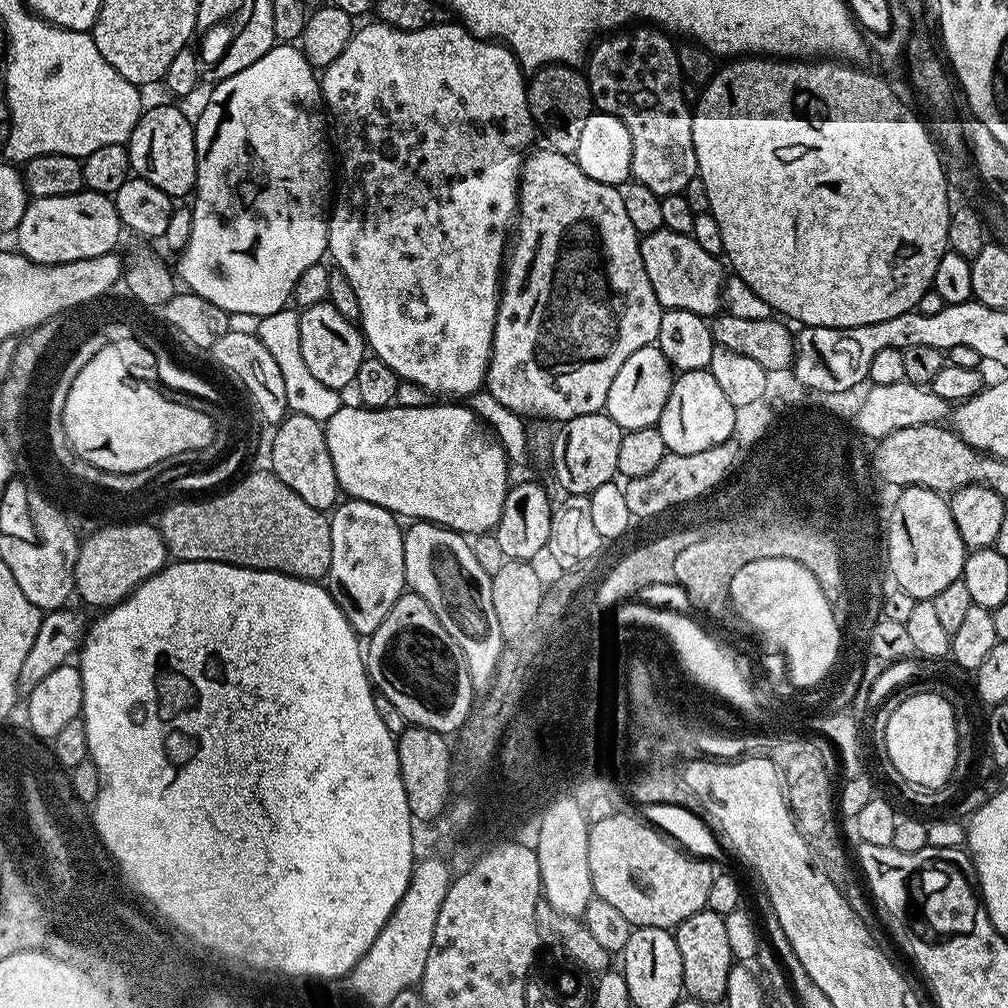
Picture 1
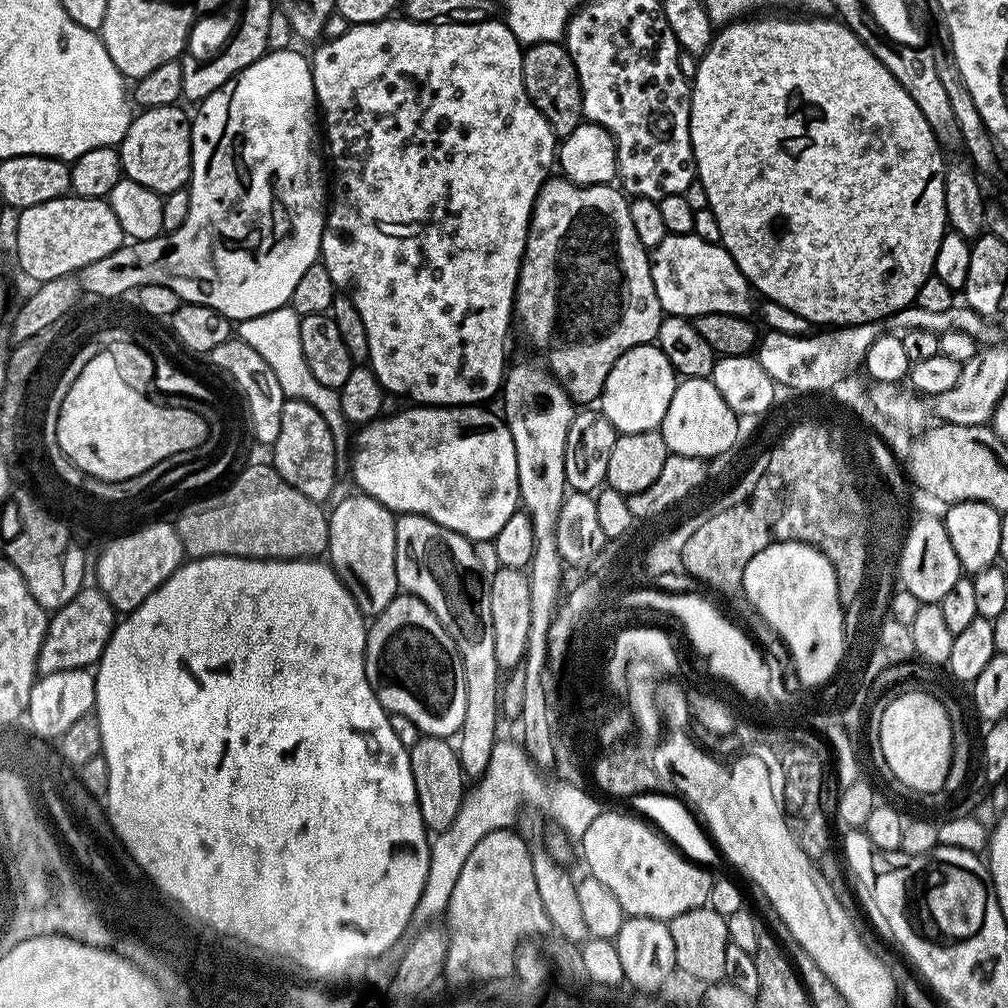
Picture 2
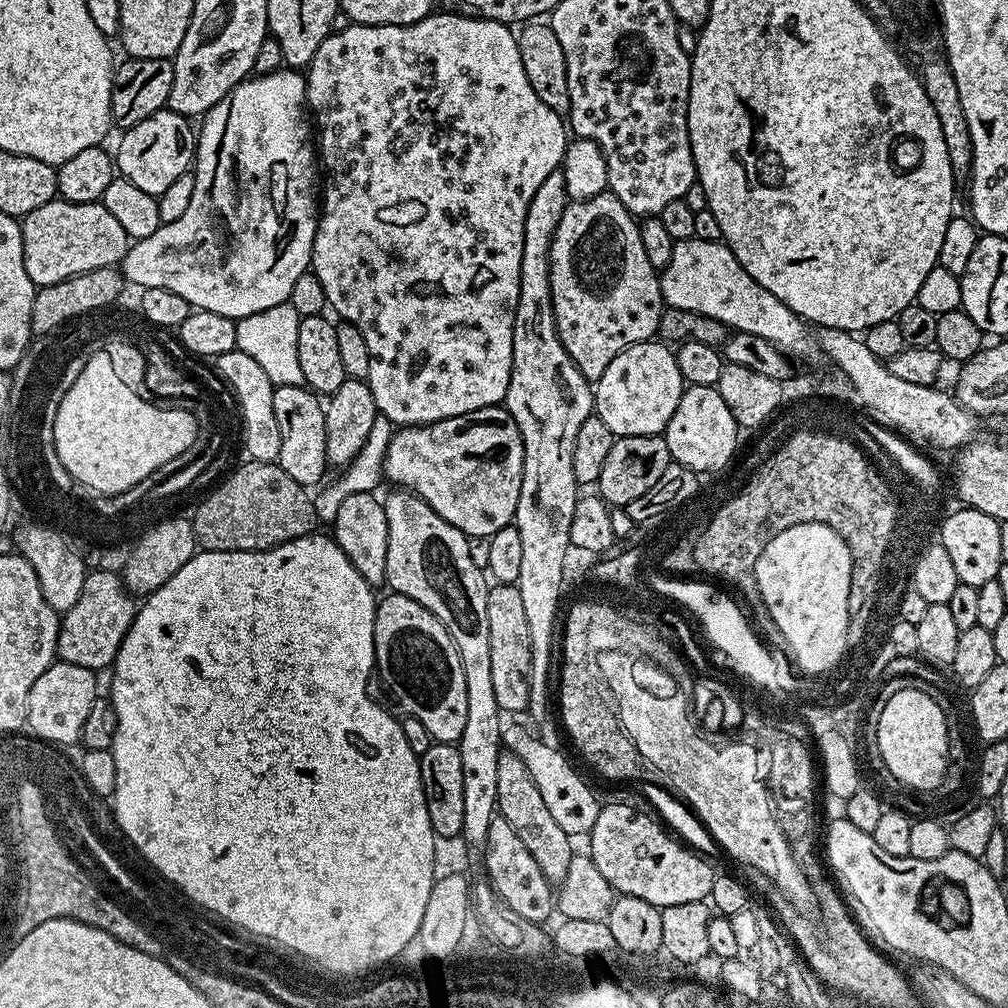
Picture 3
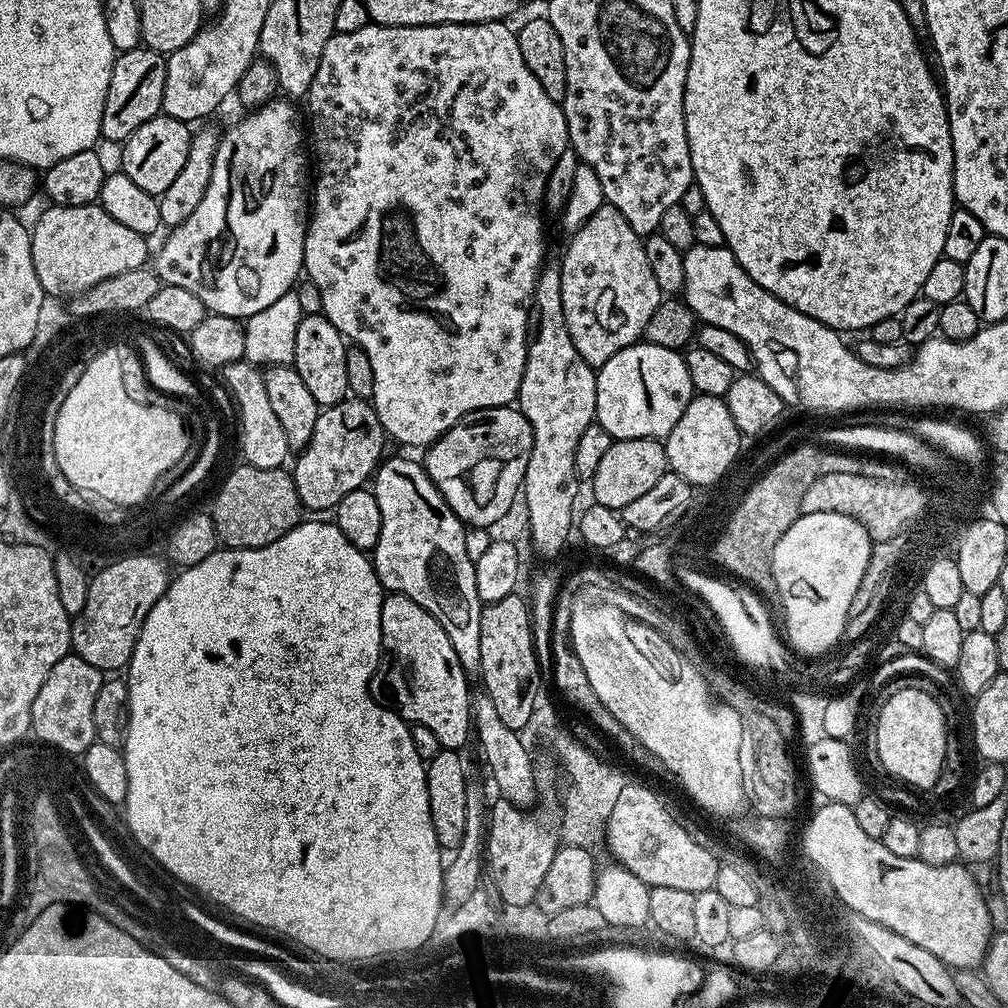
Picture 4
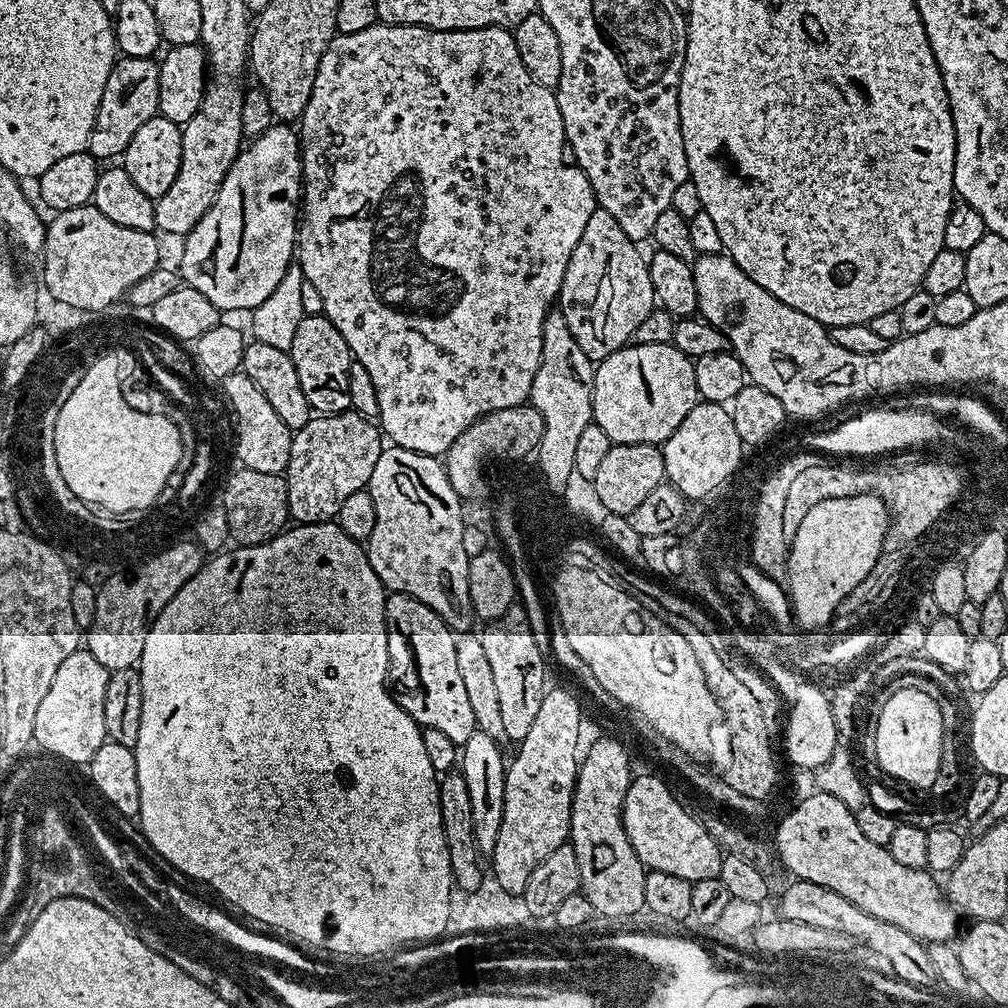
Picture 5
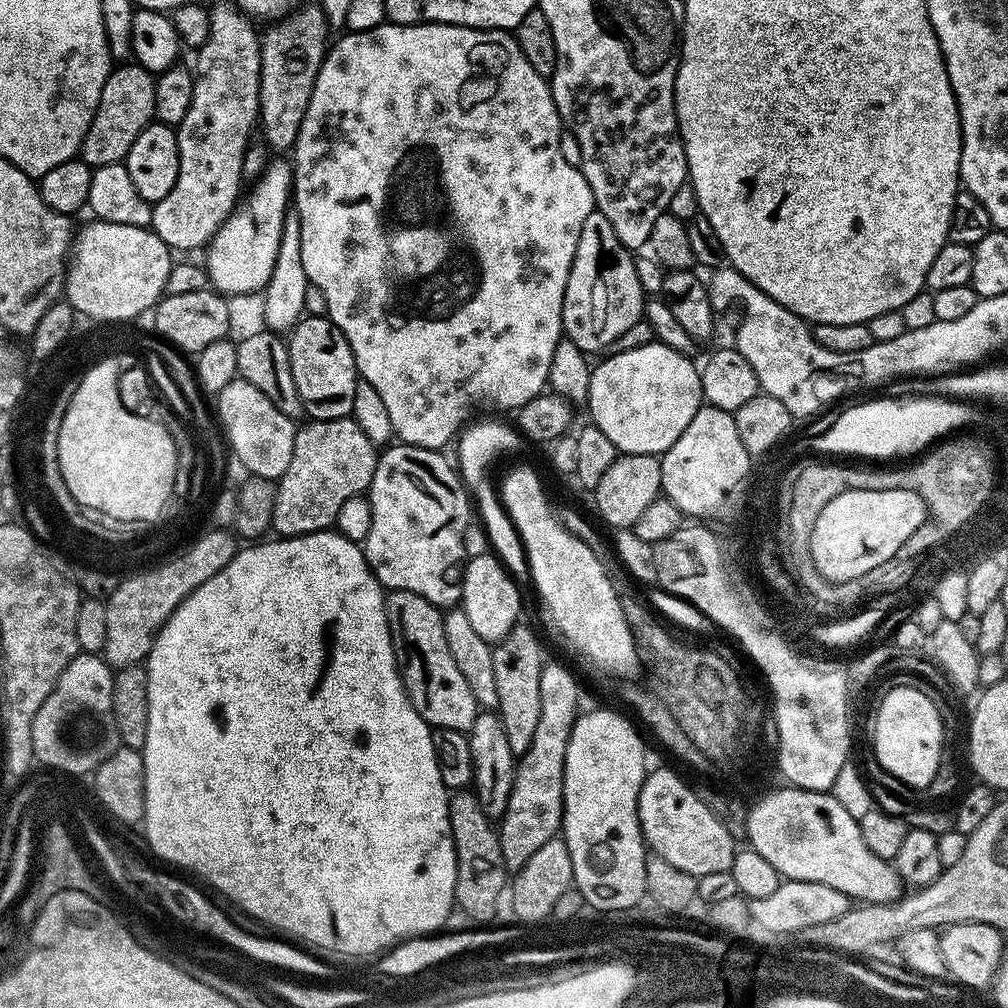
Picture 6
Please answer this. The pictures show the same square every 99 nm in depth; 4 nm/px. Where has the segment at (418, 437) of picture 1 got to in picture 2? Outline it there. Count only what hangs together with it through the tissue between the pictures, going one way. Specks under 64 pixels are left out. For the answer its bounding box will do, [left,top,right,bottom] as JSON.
[352,406,521,541]

